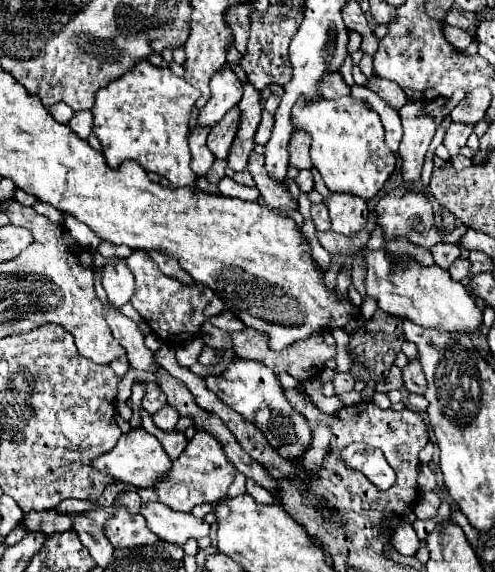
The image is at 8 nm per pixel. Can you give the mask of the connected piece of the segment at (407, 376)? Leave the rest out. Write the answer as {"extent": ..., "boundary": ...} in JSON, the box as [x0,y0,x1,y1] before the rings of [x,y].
{"extent":[402,359,426,393],"boundary":[[[410,359],[408,365],[402,369],[402,379],[404,379],[404,387],[410,393],[424,393],[426,391],[426,379],[424,379],[424,371],[420,367],[418,359]]]}

